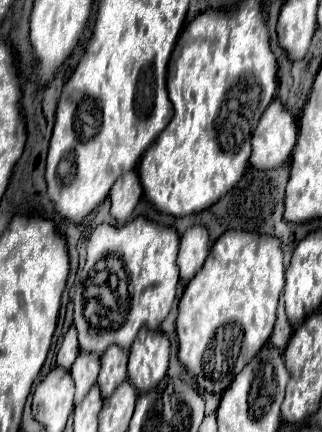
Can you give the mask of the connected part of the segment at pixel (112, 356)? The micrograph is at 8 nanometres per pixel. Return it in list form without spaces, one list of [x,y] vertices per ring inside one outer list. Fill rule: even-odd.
[[[112,344],[100,358],[102,368],[98,376],[98,386],[102,392],[102,398],[108,398],[114,388],[126,380],[126,364],[128,364],[128,352]]]

